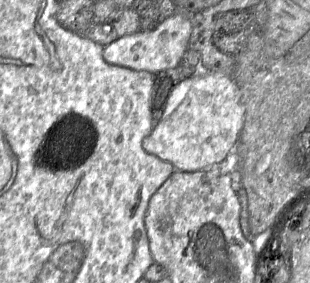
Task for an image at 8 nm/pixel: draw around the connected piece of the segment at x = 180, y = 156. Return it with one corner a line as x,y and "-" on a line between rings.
198,72
182,103
169,116
155,121
152,132
144,138
144,151
171,163
175,170
194,172
222,163
238,141
244,122
245,107
242,94
232,74
224,72

